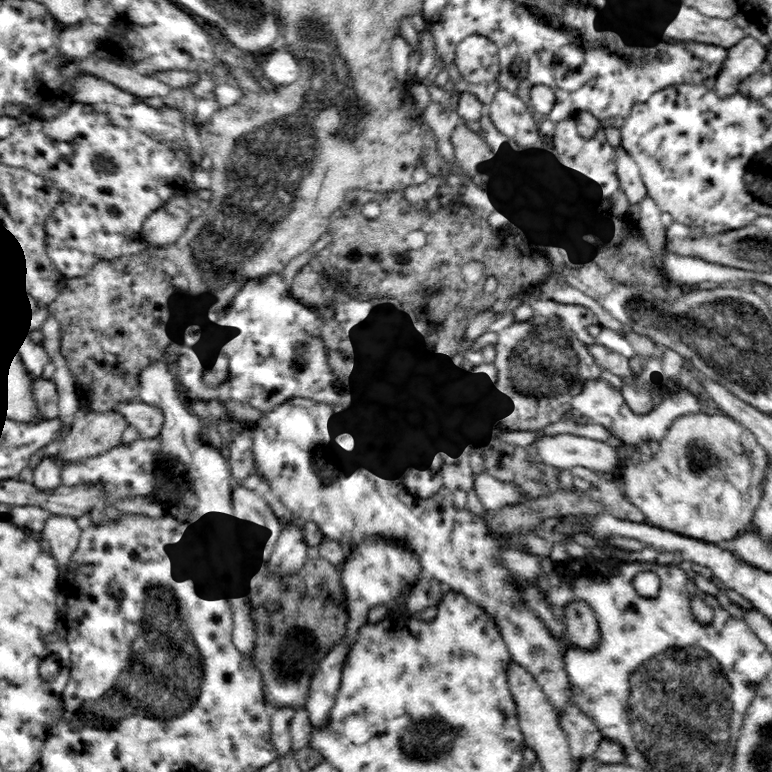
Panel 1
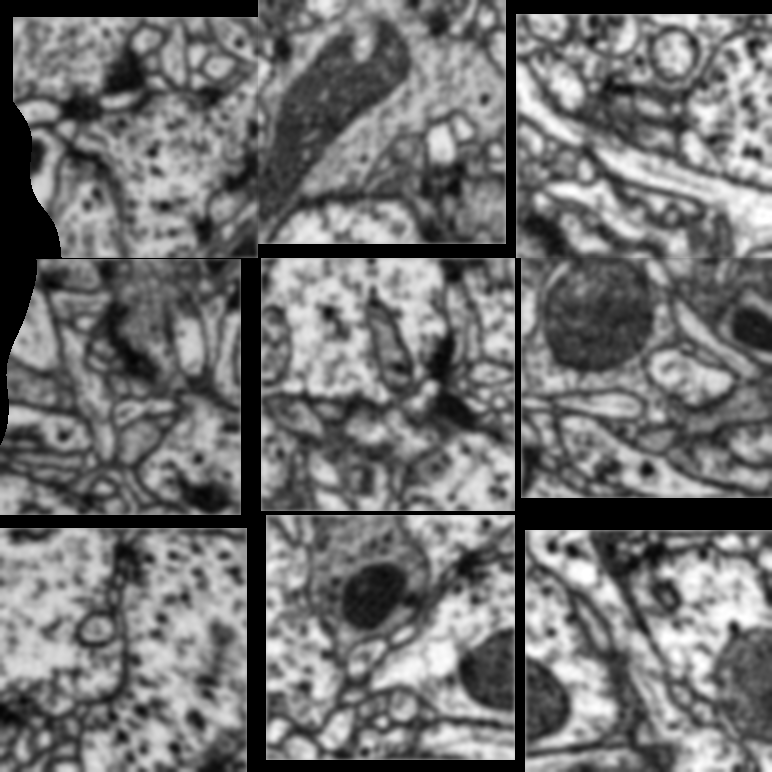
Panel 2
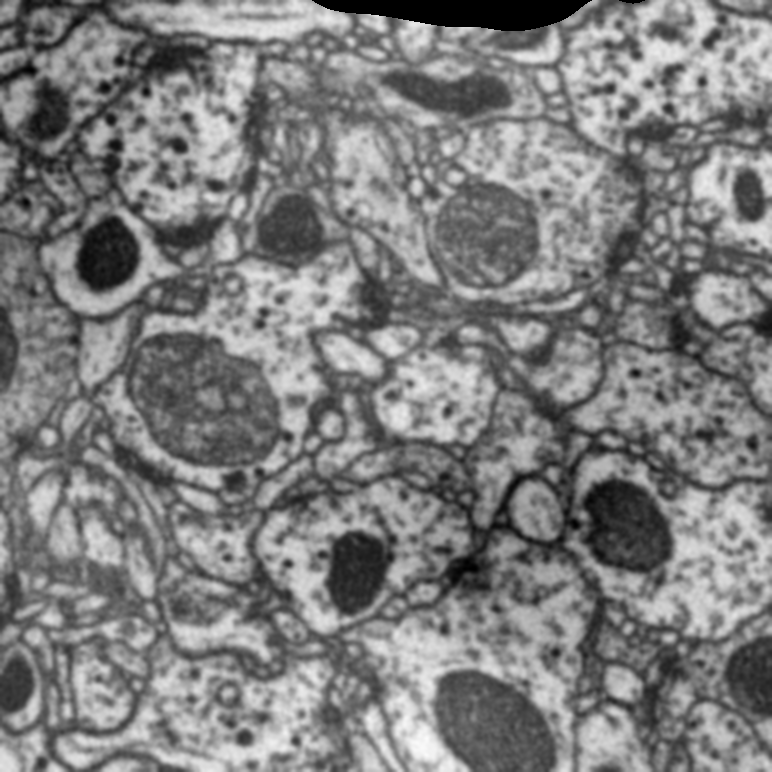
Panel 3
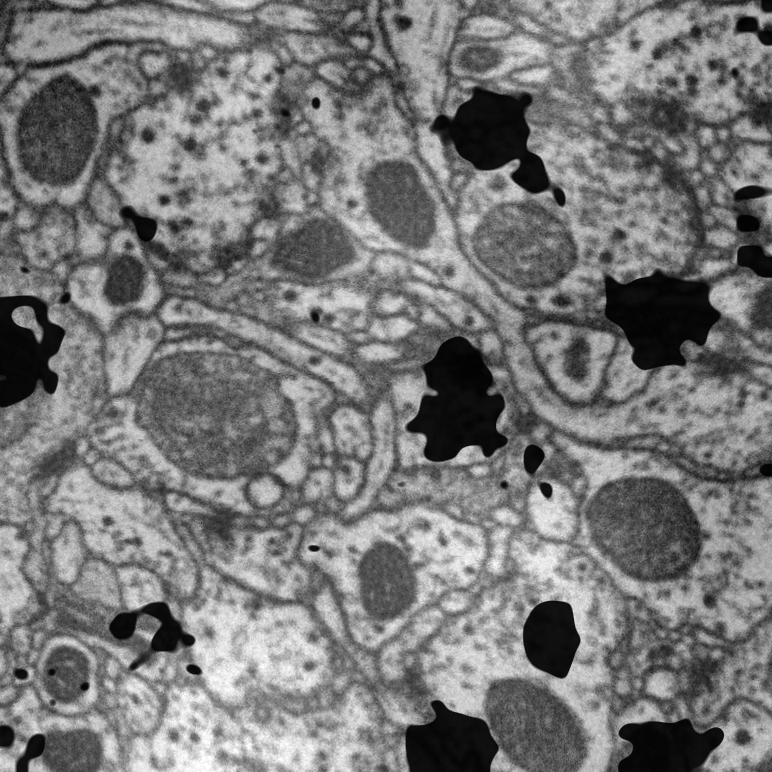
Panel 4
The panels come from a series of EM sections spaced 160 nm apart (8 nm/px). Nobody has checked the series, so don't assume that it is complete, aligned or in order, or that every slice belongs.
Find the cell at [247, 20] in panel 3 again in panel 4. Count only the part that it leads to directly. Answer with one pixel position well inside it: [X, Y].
[44, 35]

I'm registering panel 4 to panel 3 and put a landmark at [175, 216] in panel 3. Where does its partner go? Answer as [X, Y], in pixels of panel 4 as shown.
[191, 243]

